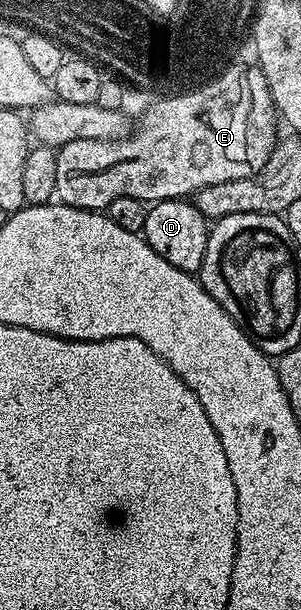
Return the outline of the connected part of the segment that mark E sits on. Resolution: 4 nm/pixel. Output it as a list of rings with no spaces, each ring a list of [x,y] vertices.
[[[228,66],[225,72],[198,89],[187,89],[184,95],[159,99],[143,115],[143,124],[122,139],[86,139],[69,141],[56,150],[56,189],[54,198],[65,207],[102,212],[117,197],[137,197],[148,205],[163,199],[194,196],[209,185],[253,177],[273,153],[277,142],[277,112],[269,85],[258,66]]]

